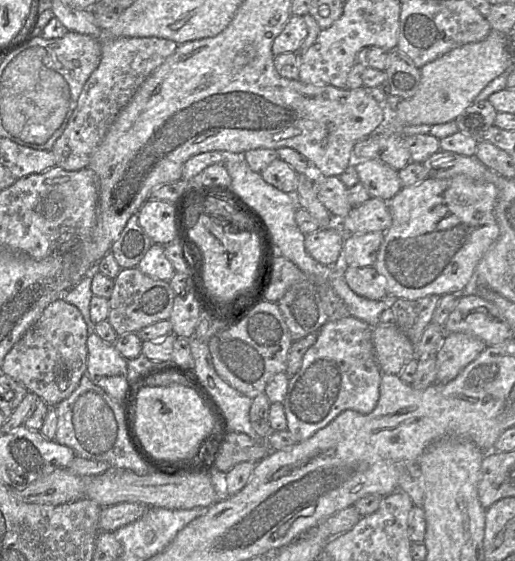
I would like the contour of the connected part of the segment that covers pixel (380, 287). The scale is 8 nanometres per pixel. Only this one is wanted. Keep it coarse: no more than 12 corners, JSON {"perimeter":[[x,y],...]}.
{"perimeter":[[346,266],[352,291],[370,300],[388,297],[374,266]]}

